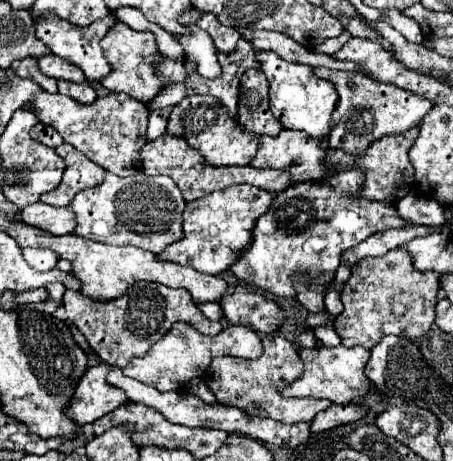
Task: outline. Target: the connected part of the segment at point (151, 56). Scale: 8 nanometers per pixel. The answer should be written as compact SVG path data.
M117 22L101 40L101 48L105 52L105 58L113 66L113 74L103 78L101 84L115 94L127 94L143 104L149 104L163 90L163 86L177 84L187 78L185 58L171 60L163 56L157 48L153 32L135 32L127 24Z

